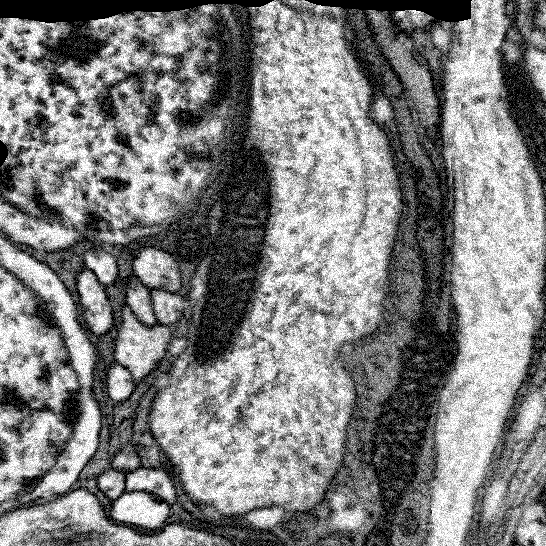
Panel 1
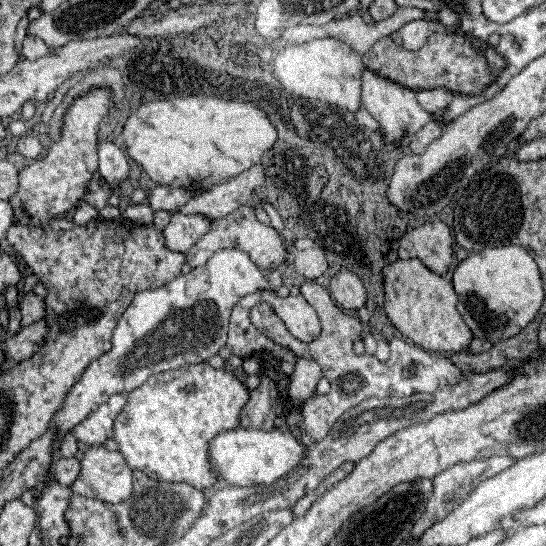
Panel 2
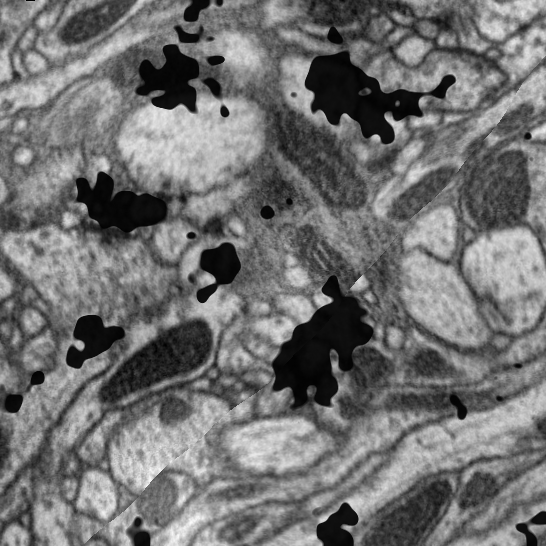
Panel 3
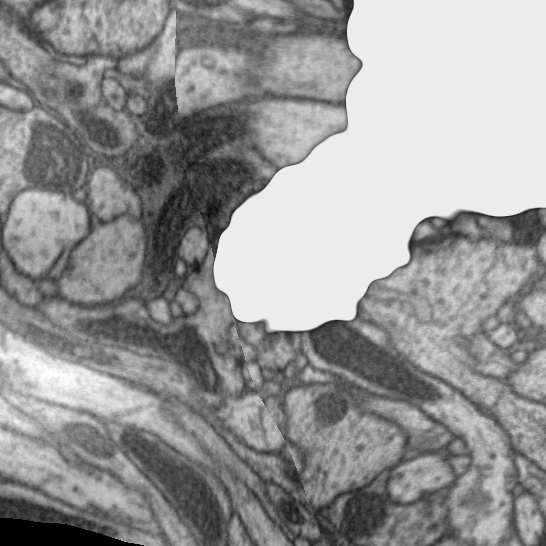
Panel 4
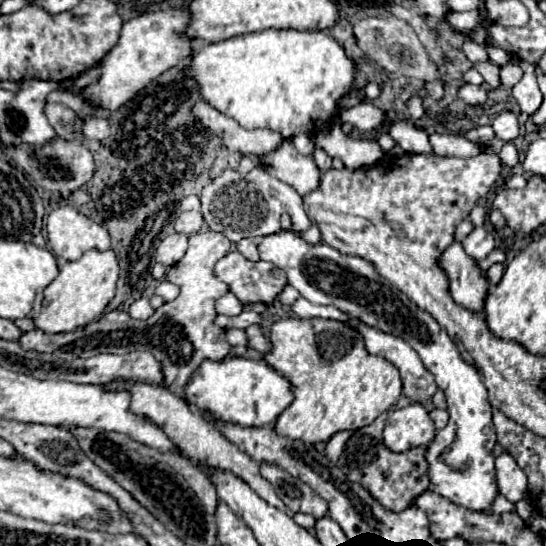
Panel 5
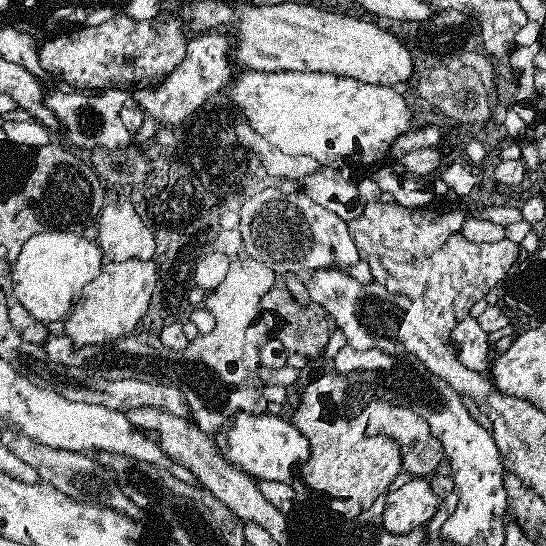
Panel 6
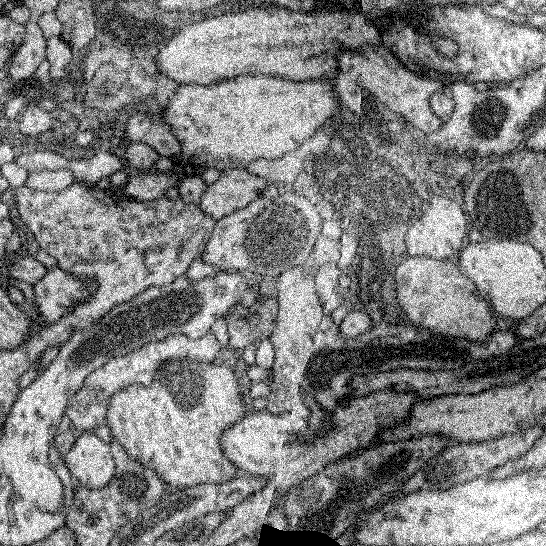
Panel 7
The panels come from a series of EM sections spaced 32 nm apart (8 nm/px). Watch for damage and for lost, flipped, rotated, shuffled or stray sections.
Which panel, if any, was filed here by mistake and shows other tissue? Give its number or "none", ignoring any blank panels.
1

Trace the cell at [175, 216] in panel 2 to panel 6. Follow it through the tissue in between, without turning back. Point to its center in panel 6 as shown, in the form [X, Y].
[326, 189]

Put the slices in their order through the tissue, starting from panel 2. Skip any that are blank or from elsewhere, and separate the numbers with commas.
2, 3, 4, 5, 6, 7

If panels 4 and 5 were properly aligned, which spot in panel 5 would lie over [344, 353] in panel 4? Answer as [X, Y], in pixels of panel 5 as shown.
[343, 288]

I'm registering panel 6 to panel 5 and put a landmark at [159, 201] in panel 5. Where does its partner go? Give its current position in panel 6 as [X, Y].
[207, 214]

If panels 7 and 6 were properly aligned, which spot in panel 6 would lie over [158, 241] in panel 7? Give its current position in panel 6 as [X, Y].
[398, 248]

